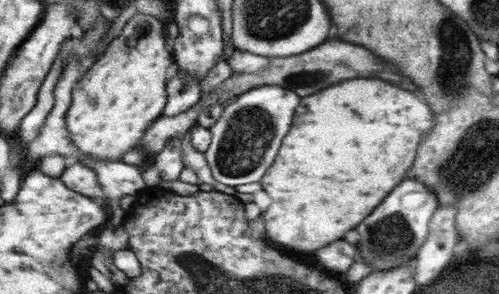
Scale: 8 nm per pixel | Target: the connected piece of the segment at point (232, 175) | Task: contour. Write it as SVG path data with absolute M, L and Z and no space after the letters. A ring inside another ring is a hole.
M278 84L252 88L226 103L221 117L210 128L213 140L204 154L215 180L233 188L260 183L278 157L298 105L300 95Z

